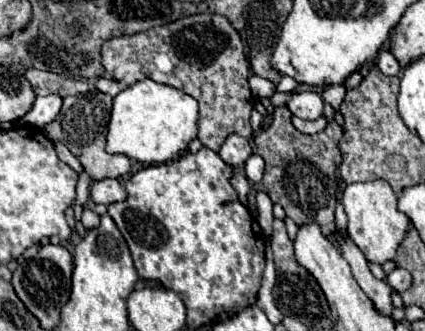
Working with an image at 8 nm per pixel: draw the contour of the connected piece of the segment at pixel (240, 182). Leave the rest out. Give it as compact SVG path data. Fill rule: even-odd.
M239 174L239 176L231 176L231 184L233 184L235 192L239 194L239 200L241 200L243 204L247 204L247 194L249 194L249 190L251 190L249 180Z

